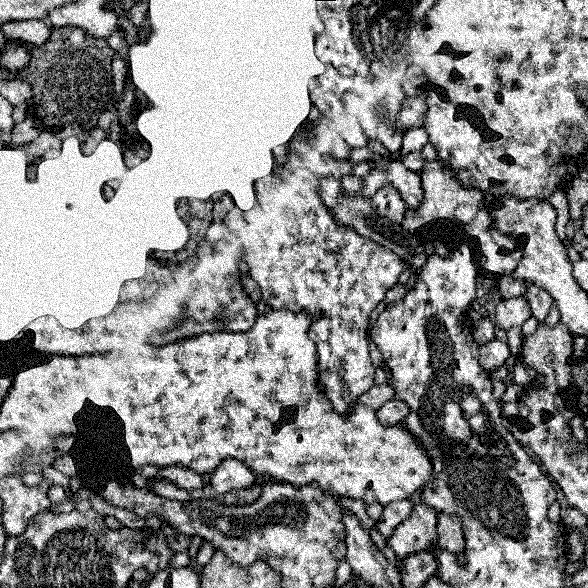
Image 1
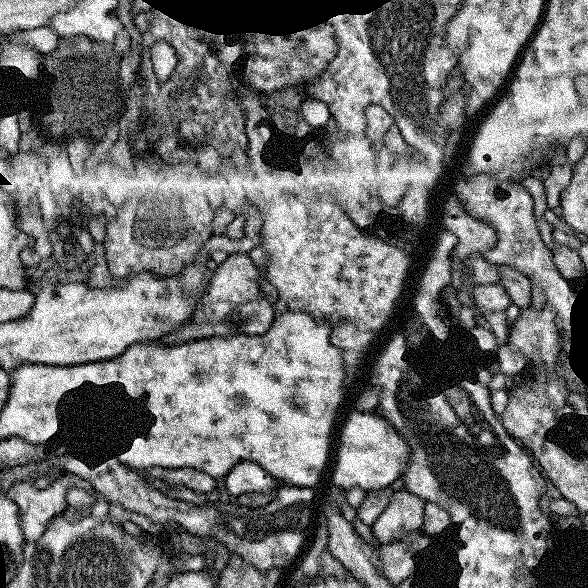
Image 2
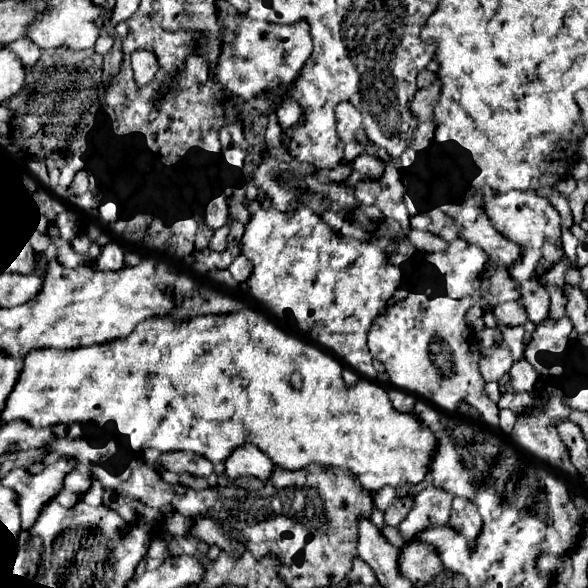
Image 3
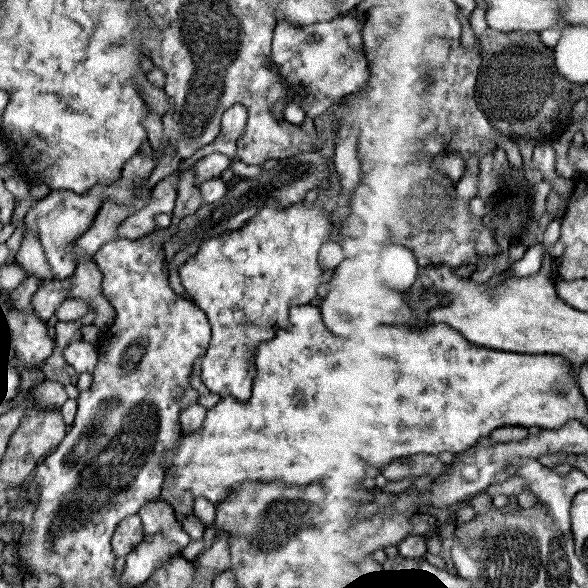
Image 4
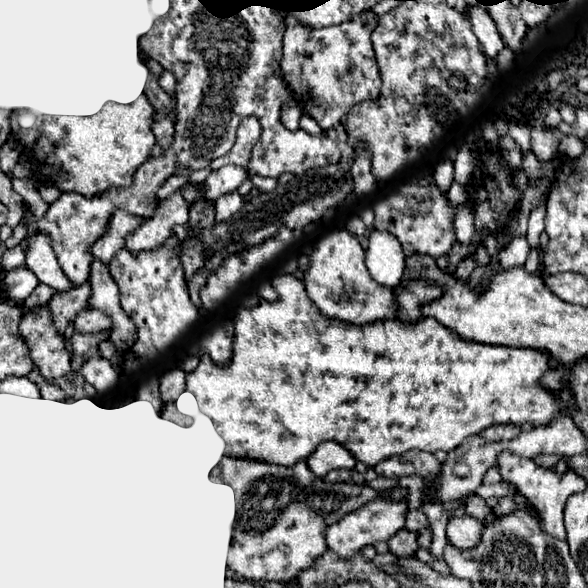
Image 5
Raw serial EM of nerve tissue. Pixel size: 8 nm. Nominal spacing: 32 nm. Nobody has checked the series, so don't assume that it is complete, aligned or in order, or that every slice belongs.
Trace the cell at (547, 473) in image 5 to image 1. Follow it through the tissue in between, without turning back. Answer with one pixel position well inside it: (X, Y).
(20, 503)

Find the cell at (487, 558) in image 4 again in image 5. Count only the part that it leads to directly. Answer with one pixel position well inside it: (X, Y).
(524, 571)

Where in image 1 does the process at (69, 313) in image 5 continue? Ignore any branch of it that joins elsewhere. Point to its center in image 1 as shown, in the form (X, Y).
(539, 302)

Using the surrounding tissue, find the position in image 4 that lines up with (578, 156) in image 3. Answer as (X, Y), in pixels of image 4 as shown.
(4, 157)

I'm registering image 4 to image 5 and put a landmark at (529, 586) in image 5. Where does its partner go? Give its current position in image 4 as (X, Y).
(533, 583)

